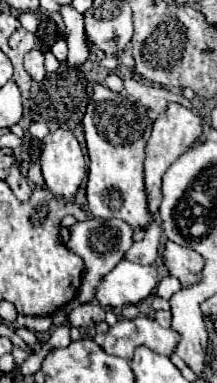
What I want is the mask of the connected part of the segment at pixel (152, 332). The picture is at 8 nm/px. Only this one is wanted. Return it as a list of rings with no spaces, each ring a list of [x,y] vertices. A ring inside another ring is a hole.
[[[151,317],[121,319],[105,335],[97,335],[95,343],[101,345],[107,353],[123,359],[131,359],[135,347],[145,345],[159,355],[171,355],[177,349],[179,335],[173,329],[161,327]]]

